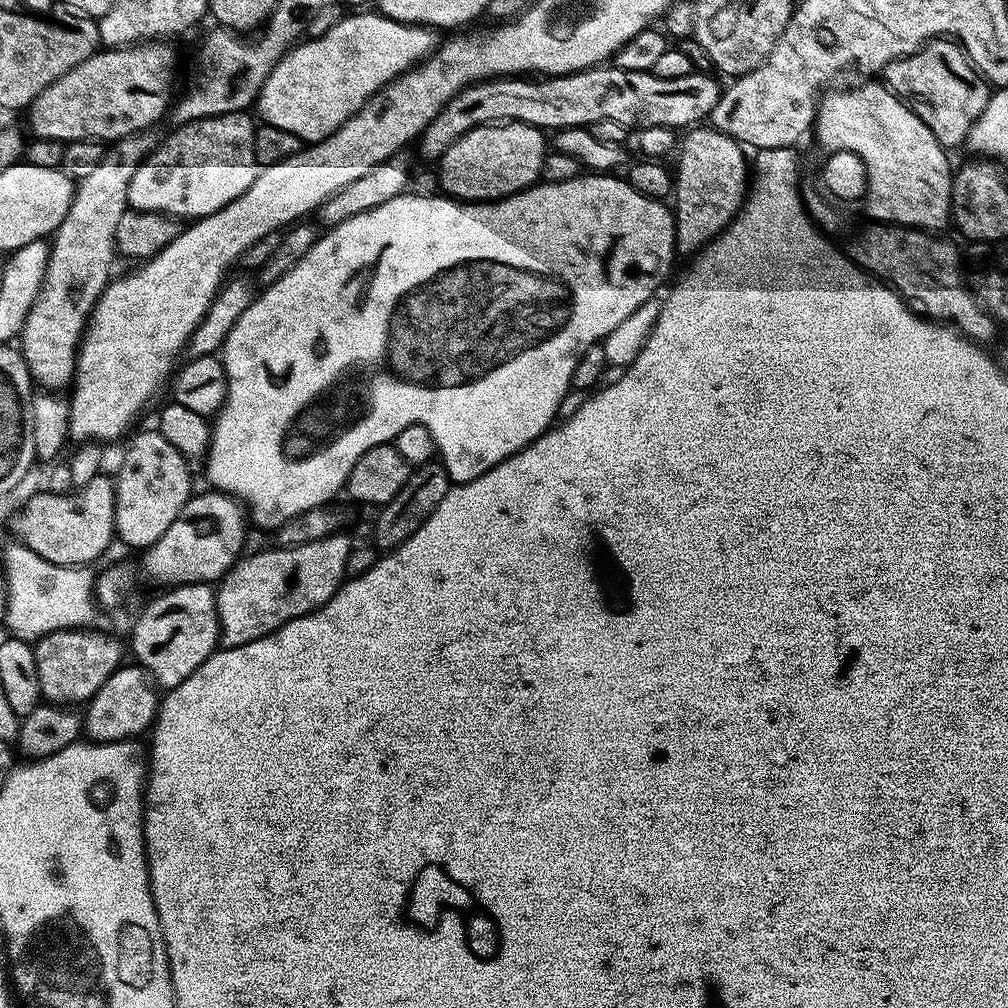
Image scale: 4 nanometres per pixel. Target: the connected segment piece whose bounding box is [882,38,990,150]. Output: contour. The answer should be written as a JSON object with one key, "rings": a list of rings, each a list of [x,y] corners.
{"rings":[[[951,38],[929,40],[924,47],[900,60],[890,62],[882,73],[883,83],[887,84],[905,104],[909,104],[930,126],[934,138],[944,149],[953,150],[965,143],[970,134],[970,126],[986,110],[990,95],[990,85],[972,61],[968,59],[963,48]]]}

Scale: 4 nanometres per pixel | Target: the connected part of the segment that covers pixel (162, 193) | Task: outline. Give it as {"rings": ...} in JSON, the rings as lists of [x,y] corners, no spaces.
{"rings":[[[247,111],[231,112],[221,116],[211,116],[205,120],[192,120],[181,124],[164,141],[157,143],[152,153],[134,170],[134,178],[130,178],[128,191],[128,207],[138,211],[160,212],[163,216],[173,217],[180,222],[199,220],[201,216],[209,216],[222,206],[234,202],[254,182],[258,165],[254,154],[254,134],[257,125],[252,124]]]}

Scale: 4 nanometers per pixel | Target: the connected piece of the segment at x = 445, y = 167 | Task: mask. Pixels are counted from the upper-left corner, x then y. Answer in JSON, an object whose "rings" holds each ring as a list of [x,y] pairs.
{"rings":[[[501,122],[470,130],[438,161],[439,187],[461,202],[495,202],[531,188],[541,179],[545,133],[529,124]]]}

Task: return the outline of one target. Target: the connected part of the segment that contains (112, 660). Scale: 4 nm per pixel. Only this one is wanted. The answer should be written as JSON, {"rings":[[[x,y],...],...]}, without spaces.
{"rings":[[[67,628],[65,631],[52,631],[35,641],[33,652],[38,669],[41,703],[83,705],[92,699],[110,674],[121,667],[124,652],[126,656],[125,645],[123,648],[116,637],[97,630]]]}

